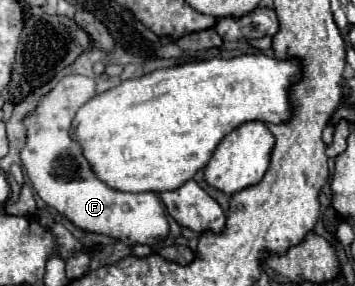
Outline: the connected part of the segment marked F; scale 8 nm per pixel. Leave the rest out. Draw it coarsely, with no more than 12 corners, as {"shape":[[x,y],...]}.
{"shape":[[67,75],[23,117],[23,169],[77,229],[125,245],[169,233],[157,193],[97,179],[69,133],[95,79]]}

